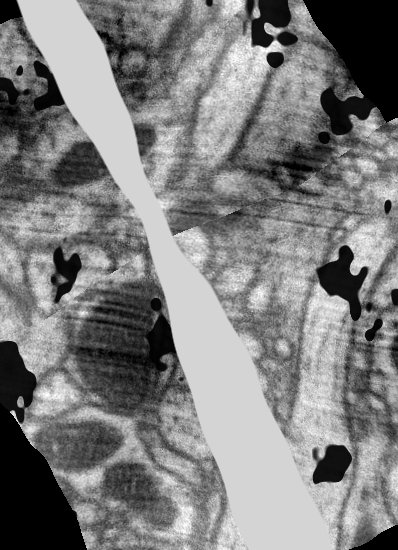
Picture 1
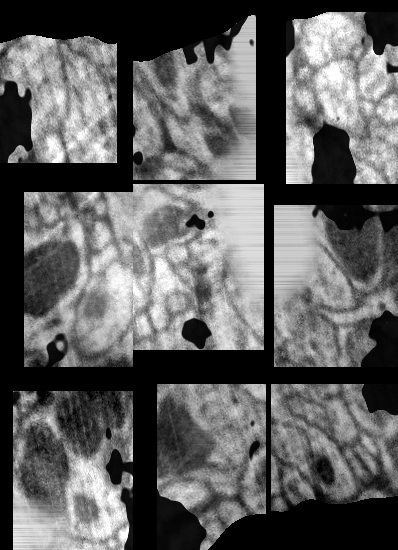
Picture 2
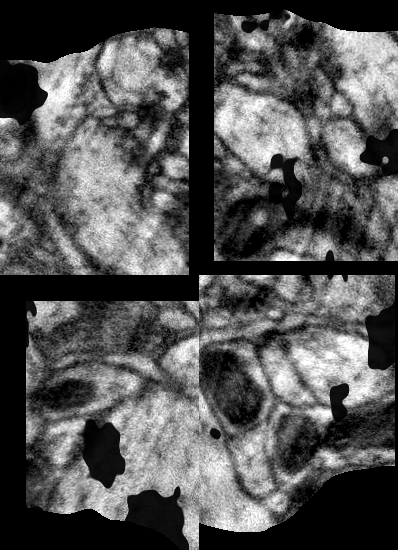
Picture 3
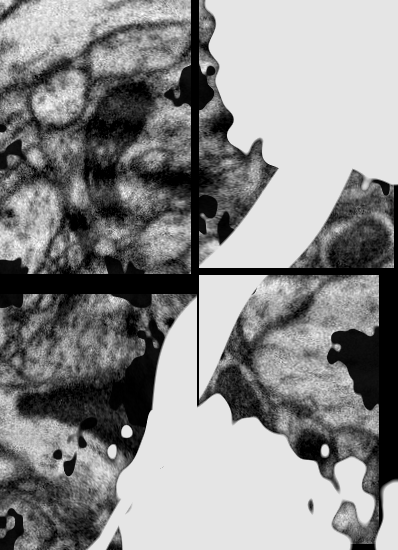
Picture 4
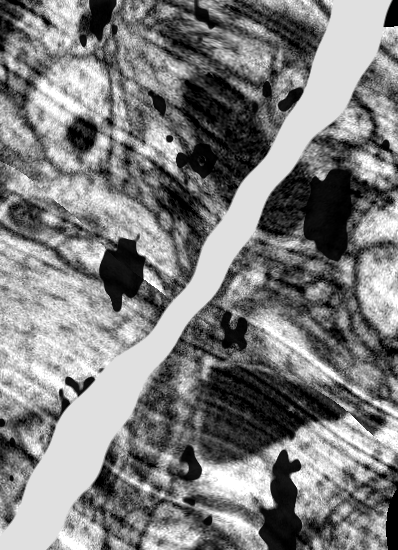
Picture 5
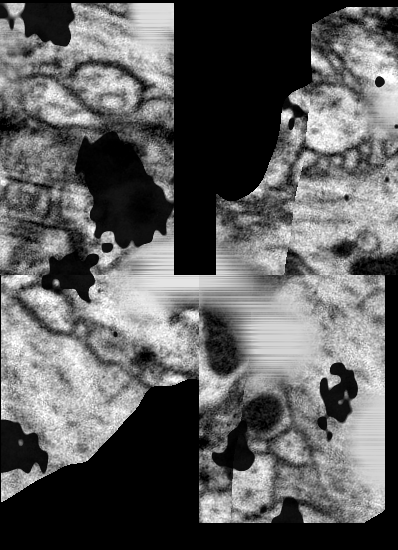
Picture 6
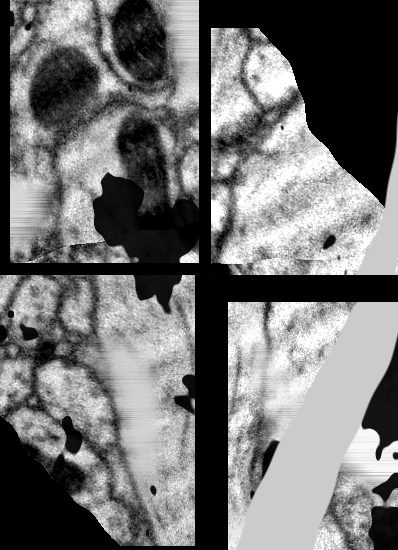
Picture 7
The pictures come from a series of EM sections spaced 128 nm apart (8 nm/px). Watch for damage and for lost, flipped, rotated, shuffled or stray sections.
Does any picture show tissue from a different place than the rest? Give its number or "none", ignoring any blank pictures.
2

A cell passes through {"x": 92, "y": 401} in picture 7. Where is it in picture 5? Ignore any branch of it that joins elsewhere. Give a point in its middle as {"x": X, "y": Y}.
{"x": 391, "y": 287}

